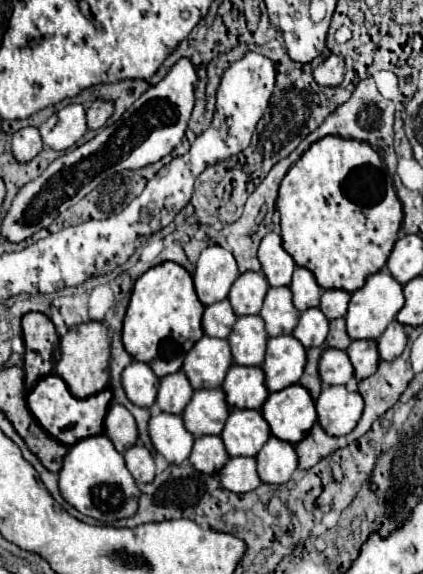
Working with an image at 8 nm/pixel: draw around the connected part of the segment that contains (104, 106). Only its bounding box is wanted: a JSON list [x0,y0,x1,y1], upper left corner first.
[88,99,114,129]

